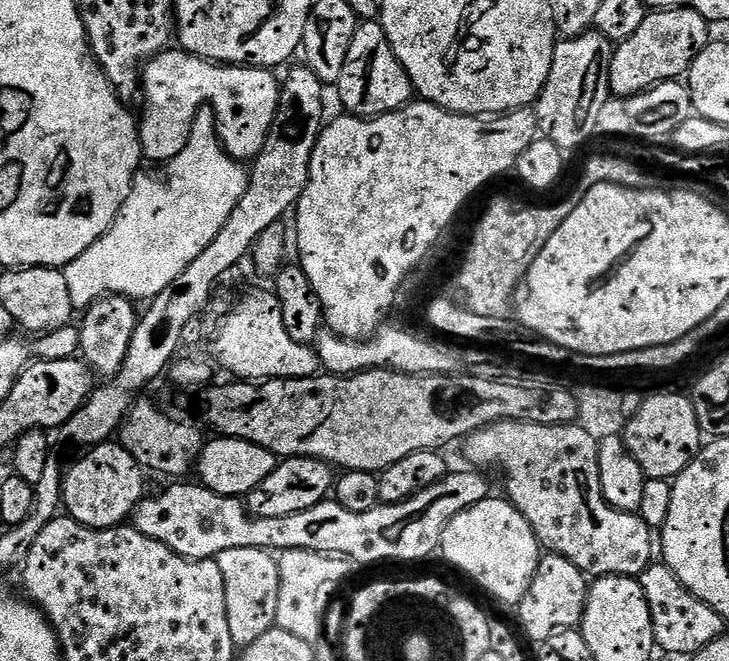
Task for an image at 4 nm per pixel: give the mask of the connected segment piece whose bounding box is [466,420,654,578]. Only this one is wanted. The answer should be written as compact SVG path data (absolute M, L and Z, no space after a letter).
M503 420L497 424L492 424L488 428L480 428L477 432L473 432L467 437L468 444L468 460L469 465L475 466L480 470L489 470L488 468L497 468L504 475L504 488L508 503L520 511L526 518L526 522L530 522L530 526L534 530L537 540L540 541L541 549L545 553L561 556L570 562L574 562L574 566L578 566L578 570L582 570L584 575L589 578L599 578L602 576L635 576L639 578L641 574L648 569L649 564L653 563L652 548L654 552L654 532L648 527L639 514L635 512L620 512L614 506L610 506L610 502L606 502L606 498L602 494L602 486L598 482L598 446L599 440L595 440L587 430L581 428L579 423L560 424L560 425L538 425L524 424L520 420Z

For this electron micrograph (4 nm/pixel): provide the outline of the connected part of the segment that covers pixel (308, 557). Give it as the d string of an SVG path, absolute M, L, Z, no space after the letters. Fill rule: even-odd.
M290 550L279 553L280 578L278 586L278 614L276 627L302 638L302 642L319 645L320 635L324 632L324 615L332 595L340 588L340 583L354 569L353 561L322 552Z

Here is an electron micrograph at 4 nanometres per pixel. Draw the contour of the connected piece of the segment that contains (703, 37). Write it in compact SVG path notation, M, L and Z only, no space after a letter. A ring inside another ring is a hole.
M661 8L649 11L648 17L630 38L615 45L610 64L610 92L613 97L637 96L655 84L680 80L692 60L710 42L710 22L692 8Z

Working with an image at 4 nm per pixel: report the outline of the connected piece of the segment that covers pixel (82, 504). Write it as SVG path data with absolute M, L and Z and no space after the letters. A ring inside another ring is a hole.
M119 442L89 448L72 469L64 472L63 507L67 515L88 528L119 528L135 513L146 495L145 469Z

